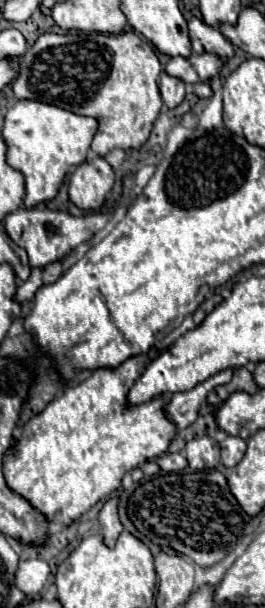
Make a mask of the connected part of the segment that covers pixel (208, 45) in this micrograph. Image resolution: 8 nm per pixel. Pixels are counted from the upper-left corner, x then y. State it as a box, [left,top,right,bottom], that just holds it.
[189,18,235,58]

